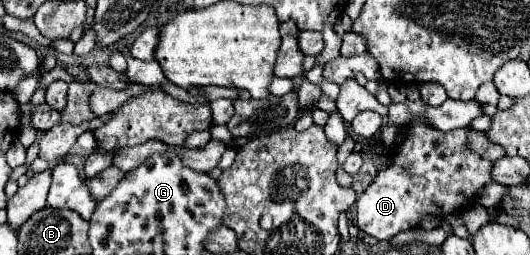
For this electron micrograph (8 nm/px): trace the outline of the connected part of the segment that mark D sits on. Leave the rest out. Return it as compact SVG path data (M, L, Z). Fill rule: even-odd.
M417 121L417 125L413 123L405 129L405 141L397 147L393 163L379 171L369 189L357 197L357 227L375 239L391 239L415 227L425 215L447 217L473 203L477 191L493 179L491 161L481 159L465 147L467 131L455 129L441 133L425 121Z

